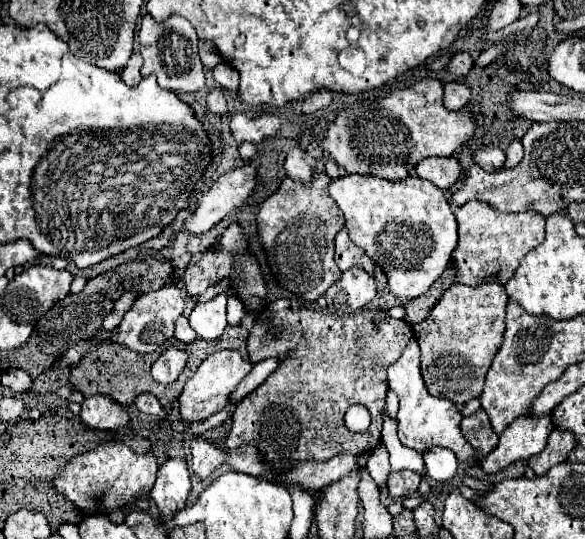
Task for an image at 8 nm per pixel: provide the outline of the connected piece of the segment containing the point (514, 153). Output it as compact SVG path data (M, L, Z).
M514 140L508 148L506 148L506 162L504 162L504 168L514 168L520 164L524 152L522 152L522 144L520 140Z

